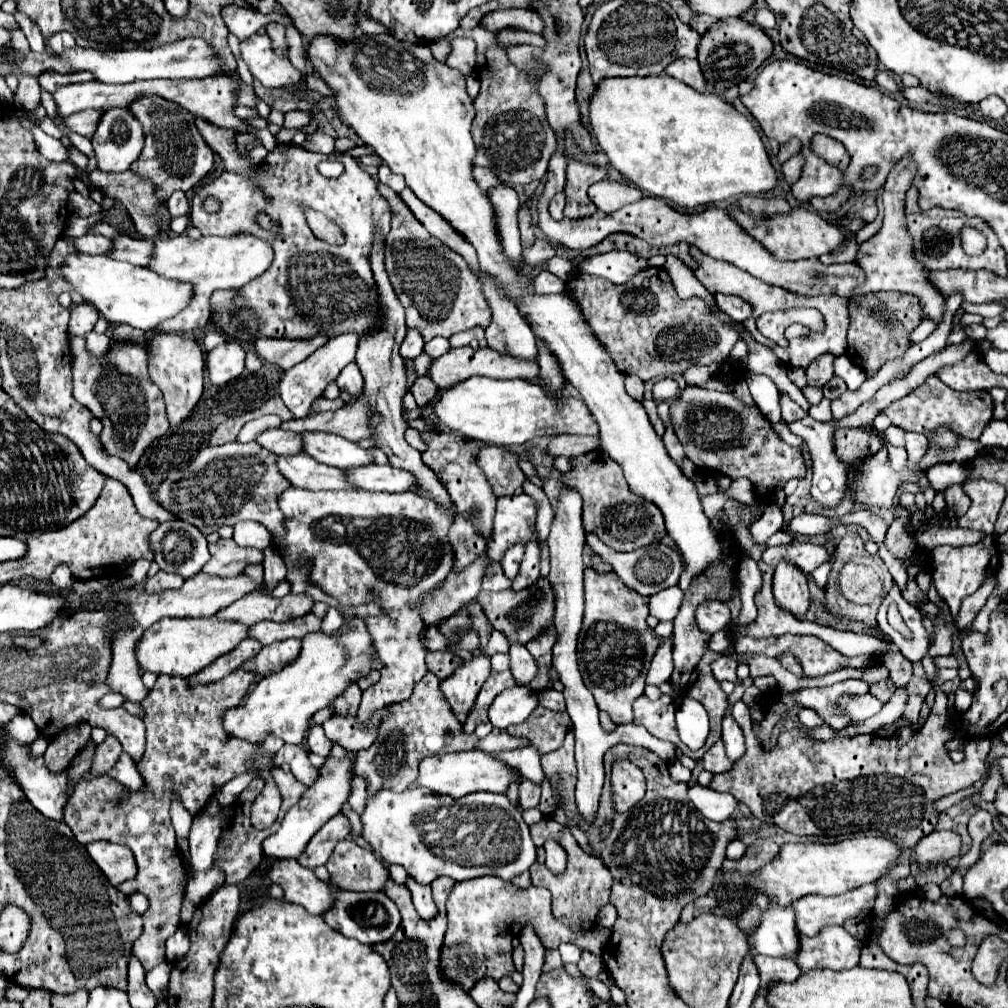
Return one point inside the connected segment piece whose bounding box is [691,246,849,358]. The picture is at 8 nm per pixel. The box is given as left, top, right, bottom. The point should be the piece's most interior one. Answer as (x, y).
(717, 276)

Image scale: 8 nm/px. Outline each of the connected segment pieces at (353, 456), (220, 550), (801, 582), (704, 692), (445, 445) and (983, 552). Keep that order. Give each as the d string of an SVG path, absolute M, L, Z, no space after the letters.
M305 432L303 434L305 452L315 460L349 470L353 466L369 466L375 462L375 456L363 450L357 442L349 442L337 434L327 432Z
M219 540L217 544L209 544L211 560L205 564L203 572L215 574L221 578L239 576L247 564L263 562L263 552L257 548L241 548L235 540Z
M779 562L775 566L773 576L773 596L779 608L791 612L793 616L801 616L809 610L809 590L807 576L799 572L789 562Z
M705 652L705 656L701 658L701 662L697 664L697 668L693 670L691 674L691 680L689 680L689 690L687 694L695 700L701 700L701 704L705 706L707 714L709 714L709 722L711 722L711 732L709 732L709 738L705 742L705 746L697 752L691 752L689 756L693 760L699 760L719 738L721 738L721 720L725 716L725 710L727 710L727 694L719 688L719 682L713 678L711 674L711 662L717 658L719 654L715 652Z
M427 438L427 452L423 452L423 462L425 466L429 466L437 478L445 484L455 508L459 514L475 510L473 516L473 524L481 530L481 534L489 540L491 536L491 528L493 528L493 516L495 516L495 500L497 496L493 494L483 470L477 466L477 450L461 450L463 444L469 444L471 440L463 440L463 438Z
M981 544L953 548L953 546L937 546L927 552L927 564L931 570L931 582L937 586L939 596L947 602L951 616L957 618L957 610L965 596L973 594L985 580L986 570L992 555L996 554L996 546L983 547Z

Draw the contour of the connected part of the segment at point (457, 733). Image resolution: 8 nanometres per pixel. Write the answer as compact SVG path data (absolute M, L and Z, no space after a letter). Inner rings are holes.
M427 672L423 680L415 686L409 700L391 704L389 718L381 722L381 730L377 732L377 742L369 746L369 750L357 752L355 772L367 780L367 792L377 794L379 790L407 790L417 780L417 766L421 758L433 754L447 752L463 752L463 750L483 750L483 752L505 752L515 748L525 748L529 742L525 738L513 738L507 732L499 736L489 734L485 738L477 738L475 734L465 734L463 726L453 716L449 704L441 696L439 680Z

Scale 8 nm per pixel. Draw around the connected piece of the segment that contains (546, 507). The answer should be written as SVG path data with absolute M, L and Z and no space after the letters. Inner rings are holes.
M531 482L523 484L523 492L529 494L531 498L535 498L535 502L539 506L539 510L537 510L537 540L543 544L547 540L547 536L549 536L549 528L551 528L551 522L553 522L551 504L549 504L545 492L539 486L531 484Z

